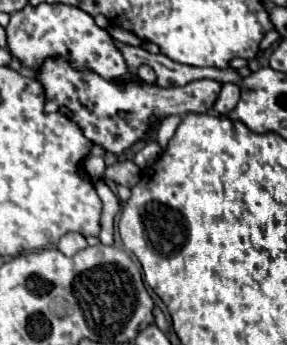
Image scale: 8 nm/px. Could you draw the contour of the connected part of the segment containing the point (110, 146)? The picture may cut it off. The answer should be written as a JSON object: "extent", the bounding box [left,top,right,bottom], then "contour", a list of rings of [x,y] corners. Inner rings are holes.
{"extent":[34,56,222,156],"contour":[[[48,56],[42,62],[42,68],[34,70],[34,80],[38,80],[44,88],[44,100],[46,112],[58,112],[60,108],[68,108],[68,118],[80,126],[82,134],[96,146],[104,148],[104,152],[114,154],[114,156],[122,156],[126,150],[130,150],[134,144],[138,144],[148,132],[150,132],[150,120],[154,118],[154,122],[162,122],[162,118],[170,116],[170,114],[178,114],[184,116],[188,112],[210,112],[214,98],[218,98],[222,84],[218,80],[194,80],[186,86],[168,86],[162,88],[158,84],[146,84],[140,78],[132,78],[132,80],[104,80],[102,76],[98,76],[92,70],[78,70],[72,68],[70,60],[62,58],[62,56]]]}

